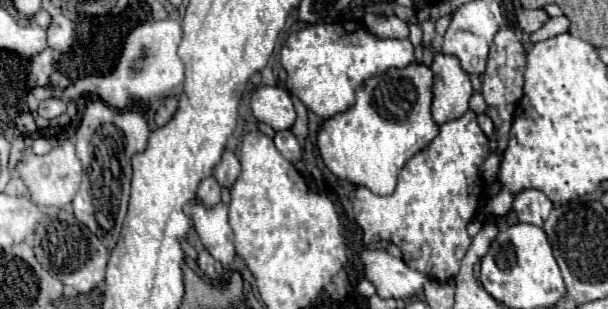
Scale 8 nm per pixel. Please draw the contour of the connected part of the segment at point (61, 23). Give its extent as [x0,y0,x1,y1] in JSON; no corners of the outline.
[47,16,75,52]

